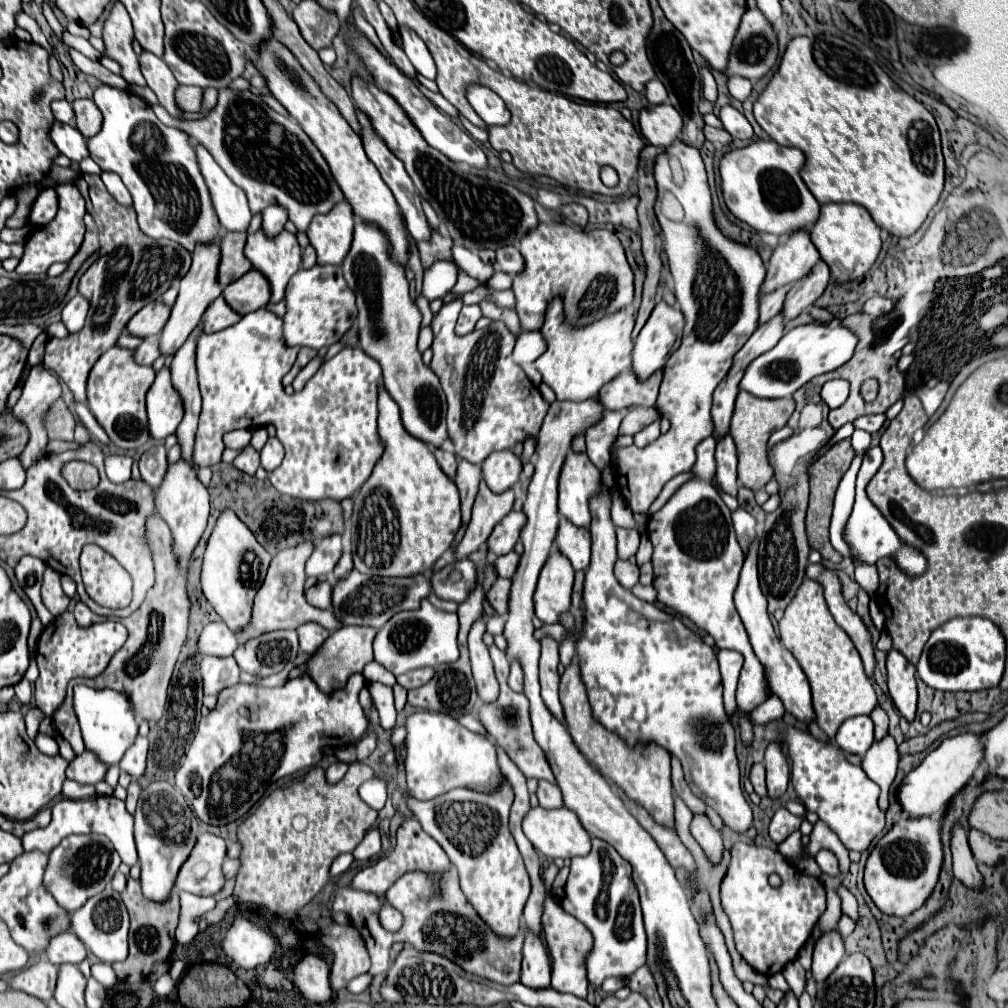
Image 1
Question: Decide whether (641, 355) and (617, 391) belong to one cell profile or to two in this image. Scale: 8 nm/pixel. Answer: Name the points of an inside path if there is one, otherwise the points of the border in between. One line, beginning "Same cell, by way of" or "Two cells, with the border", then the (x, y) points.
Two cells, with the border (631, 369), (633, 375), (636, 375), (636, 378), (641, 383), (644, 383), (646, 380), (648, 380), (648, 378), (652, 376), (654, 372), (662, 370)

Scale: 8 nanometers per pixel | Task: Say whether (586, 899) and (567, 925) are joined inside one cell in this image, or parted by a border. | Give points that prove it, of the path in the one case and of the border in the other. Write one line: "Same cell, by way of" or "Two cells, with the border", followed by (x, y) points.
Two cells, with the border (560, 900), (562, 908), (570, 916), (574, 916), (576, 920), (584, 924), (593, 936), (592, 949), (585, 957), (585, 967), (591, 988)

